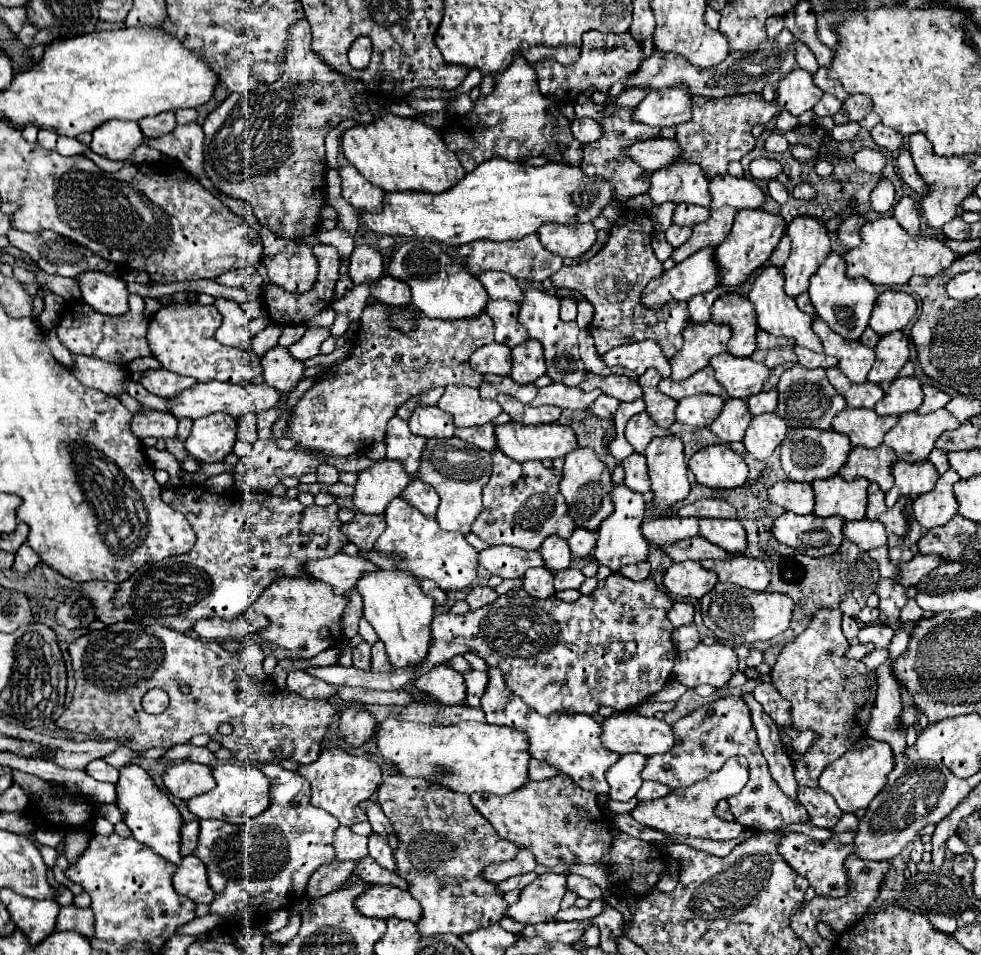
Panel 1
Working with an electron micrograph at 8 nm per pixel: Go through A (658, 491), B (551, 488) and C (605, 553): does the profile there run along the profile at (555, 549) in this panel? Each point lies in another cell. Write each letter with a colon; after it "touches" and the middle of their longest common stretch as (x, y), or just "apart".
A: apart
B: touches (550, 536)
C: apart

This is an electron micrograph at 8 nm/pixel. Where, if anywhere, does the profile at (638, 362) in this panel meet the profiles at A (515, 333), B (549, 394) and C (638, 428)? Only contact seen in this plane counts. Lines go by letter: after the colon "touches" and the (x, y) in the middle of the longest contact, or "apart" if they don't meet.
A: apart
B: apart
C: apart

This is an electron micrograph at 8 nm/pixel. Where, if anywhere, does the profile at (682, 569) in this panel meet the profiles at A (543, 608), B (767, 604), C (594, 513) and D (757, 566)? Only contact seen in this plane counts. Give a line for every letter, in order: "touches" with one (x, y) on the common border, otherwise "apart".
A: touches (666, 593)
B: touches (709, 591)
C: apart
D: touches (709, 570)

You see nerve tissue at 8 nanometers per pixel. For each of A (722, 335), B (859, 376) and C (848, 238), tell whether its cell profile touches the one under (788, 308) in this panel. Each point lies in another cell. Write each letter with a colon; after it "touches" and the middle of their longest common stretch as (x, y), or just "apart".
A: apart
B: touches (817, 335)
C: apart

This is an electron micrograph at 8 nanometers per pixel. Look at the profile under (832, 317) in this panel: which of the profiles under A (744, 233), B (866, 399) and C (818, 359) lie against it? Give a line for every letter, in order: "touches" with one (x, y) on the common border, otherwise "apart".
A: apart
B: apart
C: apart

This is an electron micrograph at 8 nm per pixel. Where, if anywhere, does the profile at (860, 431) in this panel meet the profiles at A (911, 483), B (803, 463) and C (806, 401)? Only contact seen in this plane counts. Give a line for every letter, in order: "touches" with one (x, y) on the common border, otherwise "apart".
A: apart
B: touches (846, 435)
C: touches (835, 416)

